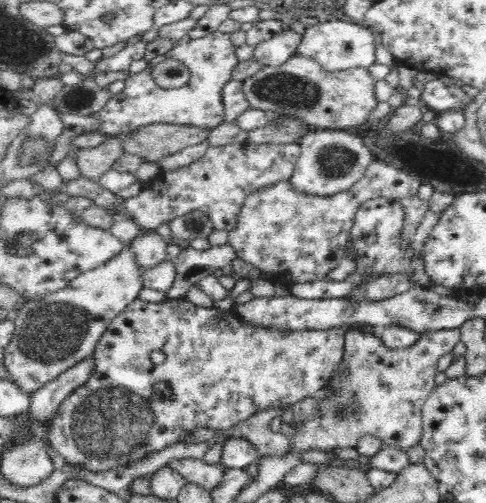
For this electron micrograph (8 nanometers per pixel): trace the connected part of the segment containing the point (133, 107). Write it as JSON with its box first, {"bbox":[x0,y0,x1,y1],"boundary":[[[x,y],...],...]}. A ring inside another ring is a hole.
{"bbox":[93,30,238,137],"boundary":[[[216,30],[203,38],[183,37],[172,44],[171,50],[148,62],[144,71],[125,78],[125,88],[119,94],[113,94],[103,110],[93,114],[101,121],[99,132],[111,137],[121,137],[138,128],[163,123],[214,129],[225,121],[222,90],[232,79],[238,62],[236,46],[229,33]],[[167,58],[176,58],[189,68],[190,79],[185,86],[161,88],[153,80],[153,65]]]}

